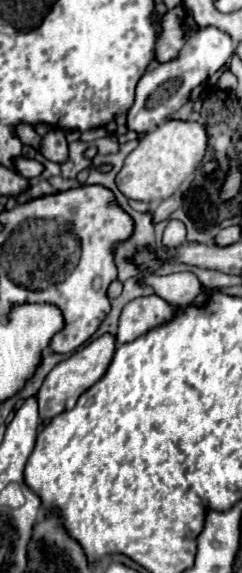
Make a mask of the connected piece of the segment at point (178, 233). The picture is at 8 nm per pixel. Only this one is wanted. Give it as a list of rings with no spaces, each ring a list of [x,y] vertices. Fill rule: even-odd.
[[[170,219],[166,229],[164,229],[164,237],[162,237],[162,243],[170,249],[174,249],[176,245],[182,245],[186,241],[186,227],[182,221],[176,221],[176,219]]]

